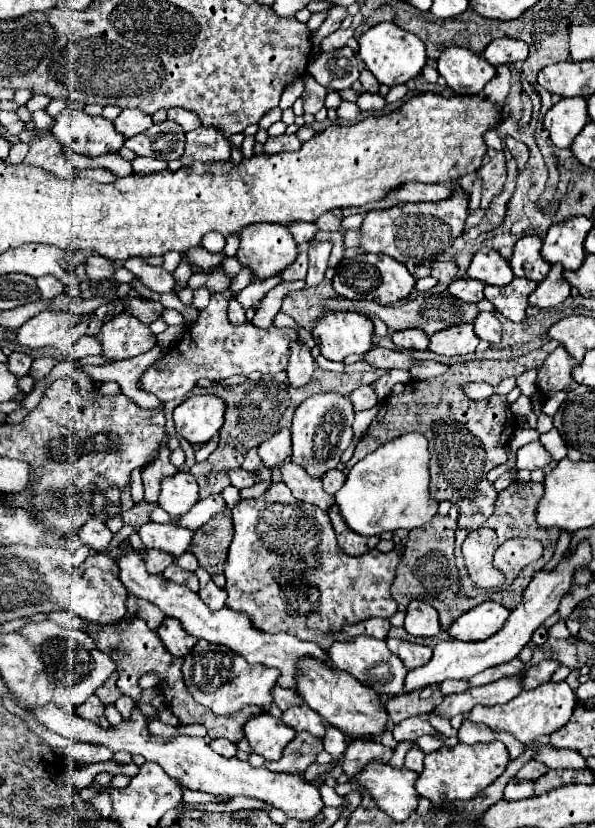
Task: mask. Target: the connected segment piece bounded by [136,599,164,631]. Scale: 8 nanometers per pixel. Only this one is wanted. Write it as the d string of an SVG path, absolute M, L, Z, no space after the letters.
M138 599L138 601L136 601L136 611L138 611L138 617L144 619L146 625L148 625L152 631L156 631L158 625L160 625L160 621L164 619L164 613L160 613L160 609L156 609L156 605L152 605L150 601Z

